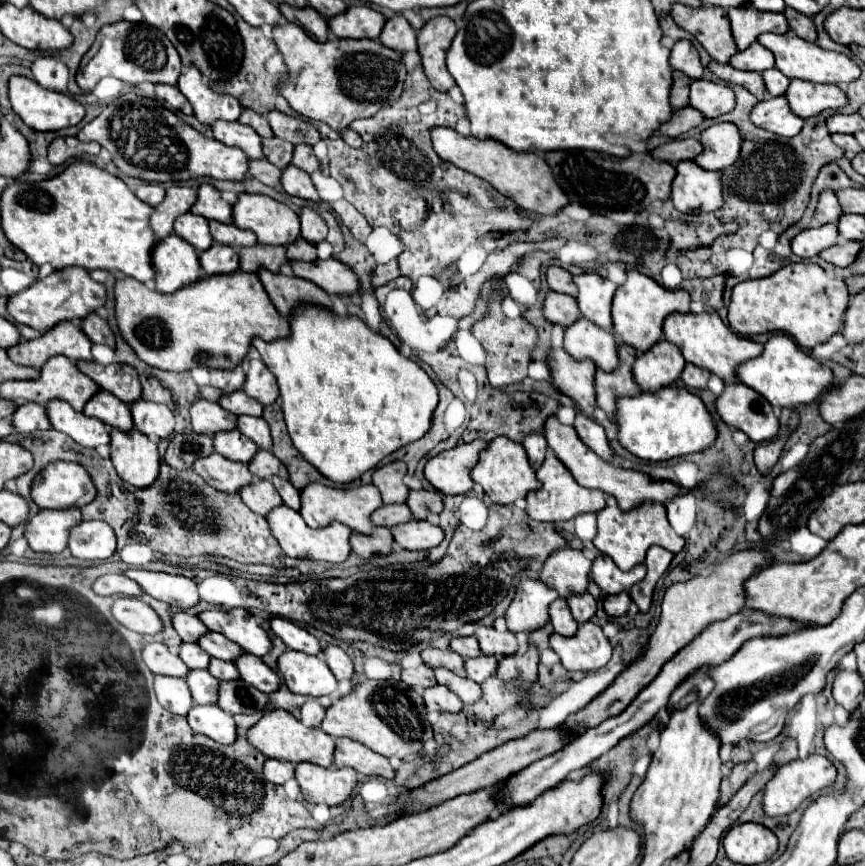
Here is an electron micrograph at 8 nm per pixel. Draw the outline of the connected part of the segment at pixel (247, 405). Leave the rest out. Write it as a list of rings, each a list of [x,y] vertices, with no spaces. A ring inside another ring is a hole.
[[[242,389],[240,391],[232,391],[230,395],[222,395],[218,401],[226,411],[234,413],[234,415],[262,415],[262,405],[258,401],[254,401],[252,397],[248,397]]]

